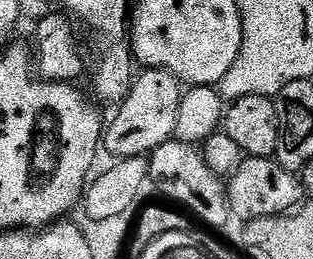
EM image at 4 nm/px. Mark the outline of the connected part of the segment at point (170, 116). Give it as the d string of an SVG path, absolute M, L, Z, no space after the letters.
M142 70L134 78L129 94L121 100L116 111L117 116L110 123L108 120L103 131L104 150L109 150L114 155L112 158L117 161L148 156L155 149L159 149L159 145L174 138L176 117L183 111L183 84L166 71Z

